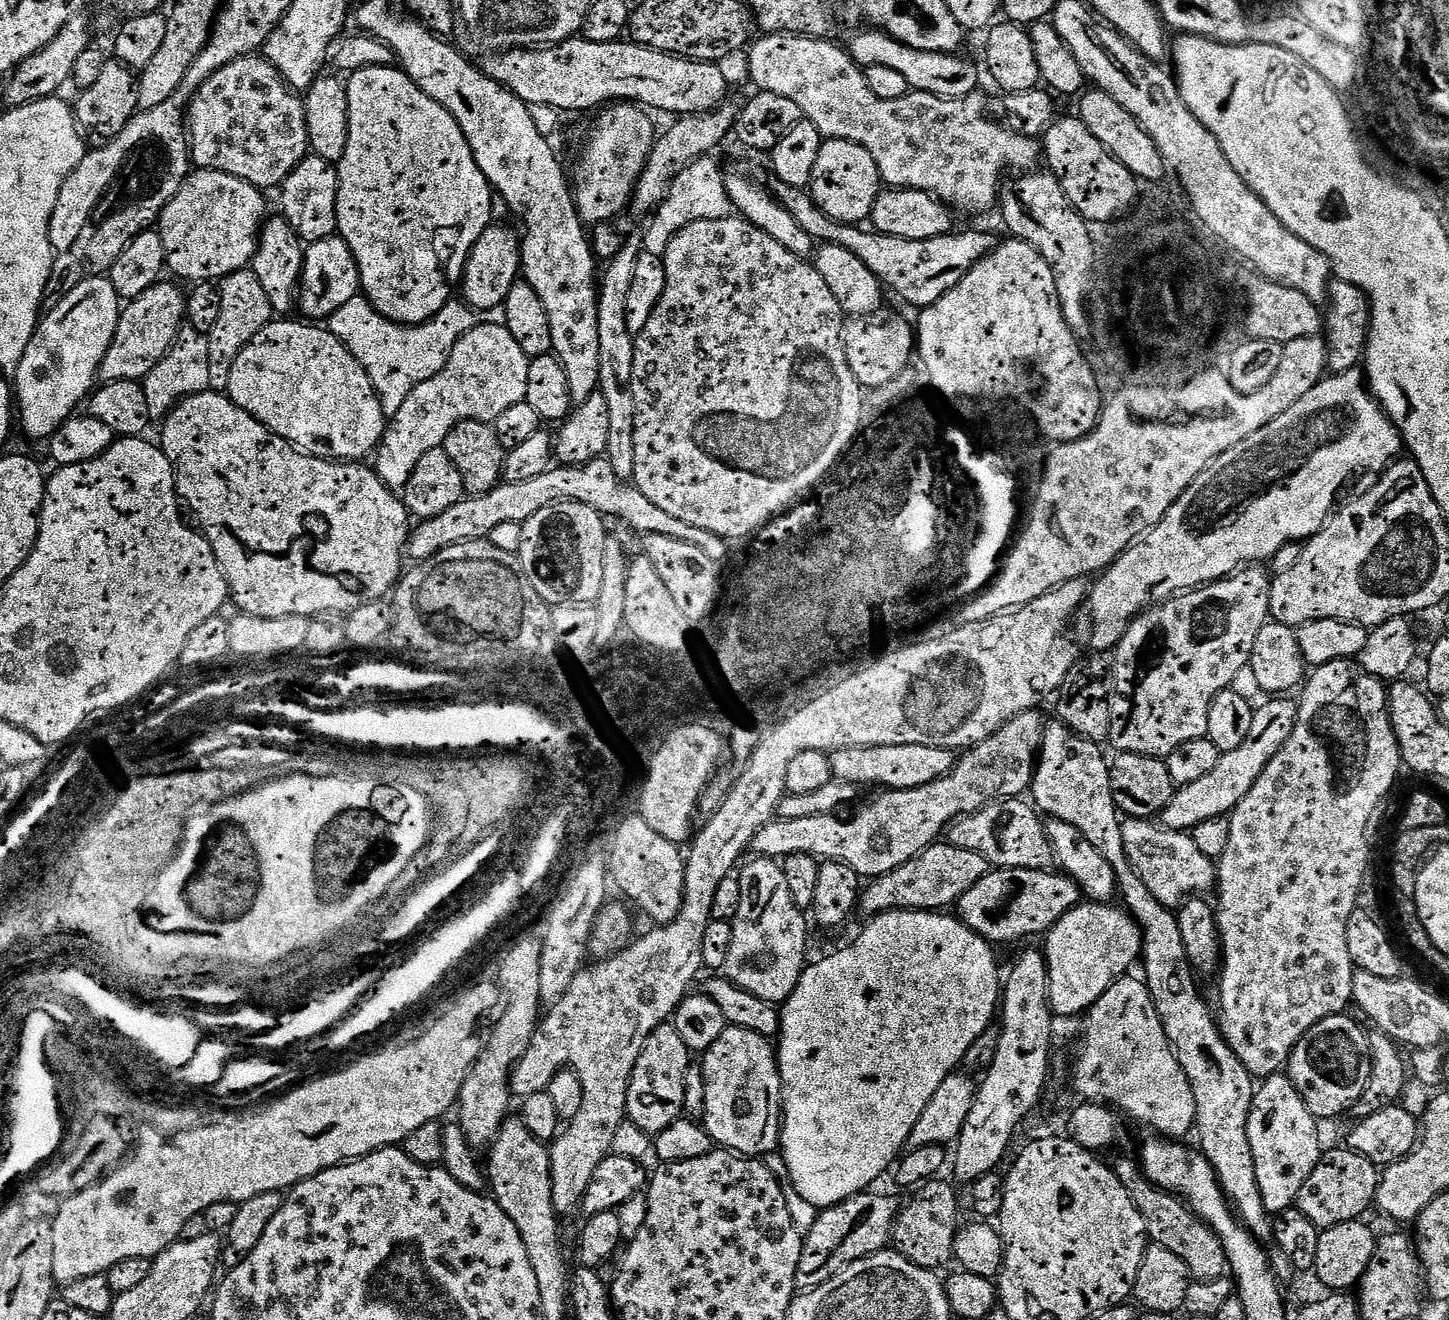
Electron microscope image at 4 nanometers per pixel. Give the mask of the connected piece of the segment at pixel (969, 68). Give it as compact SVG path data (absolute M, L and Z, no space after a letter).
M864 30L852 40L852 48L850 47L850 55L861 68L866 69L870 66L891 66L893 70L898 70L908 83L909 89L918 92L929 92L935 96L946 96L955 98L958 96L970 96L977 91L976 87L980 84L980 72L982 76L982 68L979 63L975 64L972 60L963 60L963 55L953 54L947 56L941 52L919 52L905 44L899 44L892 36L888 36L885 32L879 30Z

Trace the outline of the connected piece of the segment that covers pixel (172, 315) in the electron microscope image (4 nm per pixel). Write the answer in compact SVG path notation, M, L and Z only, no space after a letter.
M158 283L146 290L146 294L123 305L112 345L101 362L101 381L143 381L175 347L180 340L180 330L186 324L186 292L176 284Z

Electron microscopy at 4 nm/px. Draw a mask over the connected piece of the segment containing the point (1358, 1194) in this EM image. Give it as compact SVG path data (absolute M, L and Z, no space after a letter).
M1347 1146L1336 1148L1333 1152L1325 1151L1318 1166L1306 1178L1300 1191L1298 1210L1314 1222L1321 1230L1330 1226L1342 1226L1342 1222L1361 1219L1364 1211L1376 1202L1376 1191L1380 1188L1381 1169L1362 1153L1353 1152Z

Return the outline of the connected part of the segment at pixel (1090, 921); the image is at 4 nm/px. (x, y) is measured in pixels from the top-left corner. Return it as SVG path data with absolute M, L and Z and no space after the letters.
M1081 902L1066 914L1062 914L1062 918L1058 918L1056 925L1046 933L1042 951L1048 962L1050 1006L1057 1017L1076 1015L1079 1017L1087 1013L1088 1009L1098 1002L1098 998L1106 994L1109 986L1125 975L1135 960L1137 963L1141 959L1140 927L1123 907L1115 908L1114 905L1112 902L1107 904Z

